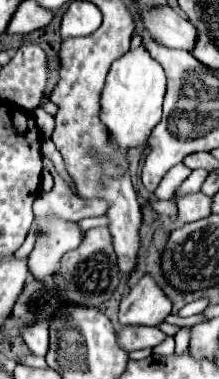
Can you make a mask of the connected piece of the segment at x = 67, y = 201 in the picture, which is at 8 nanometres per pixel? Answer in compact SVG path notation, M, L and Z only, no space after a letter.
M51 169L51 175L55 179L55 187L49 193L39 195L39 199L33 203L37 217L57 215L61 219L79 221L83 217L101 217L107 213L105 199L81 199L55 169Z

